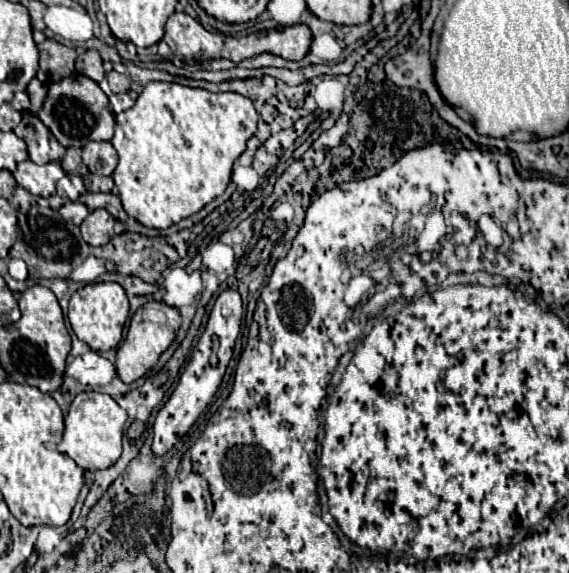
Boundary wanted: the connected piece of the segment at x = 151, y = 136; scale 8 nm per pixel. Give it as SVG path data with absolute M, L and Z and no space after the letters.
M149 82L143 92L139 94L137 102L133 108L117 114L115 118L115 136L111 140L113 148L117 150L119 154L119 164L115 168L115 172L112 174L113 180L115 180L115 186L119 188L119 196L121 196L121 202L123 202L123 208L125 212L135 218L137 222L141 222L143 226L147 228L157 228L157 230L165 230L173 224L177 224L179 220L199 212L205 204L209 204L213 198L221 196L231 180L231 170L233 170L233 162L245 152L245 146L247 146L247 140L255 134L257 130L257 110L253 106L253 102L247 98L247 96L241 96L237 92L209 92L209 90L203 90L203 88L189 88L189 86L181 86L181 84L175 84L175 82Z

